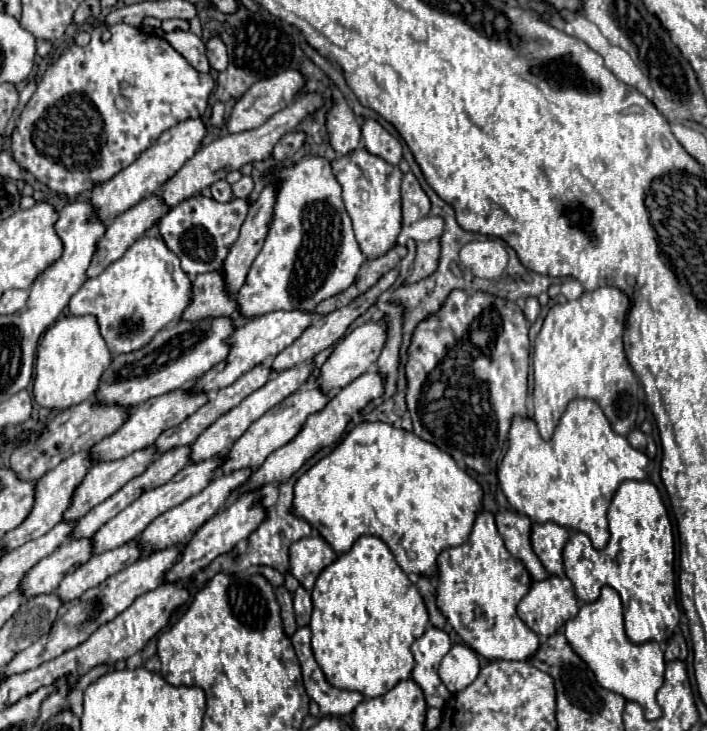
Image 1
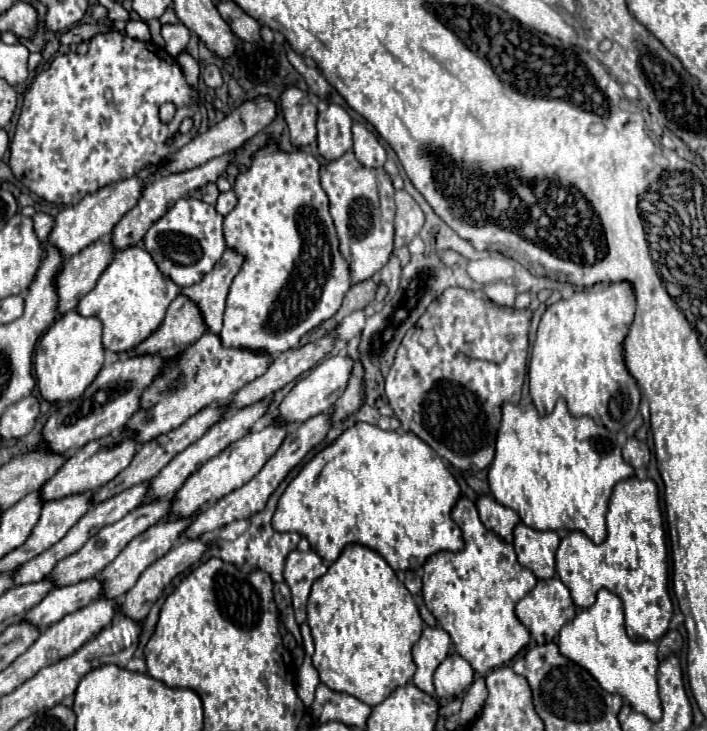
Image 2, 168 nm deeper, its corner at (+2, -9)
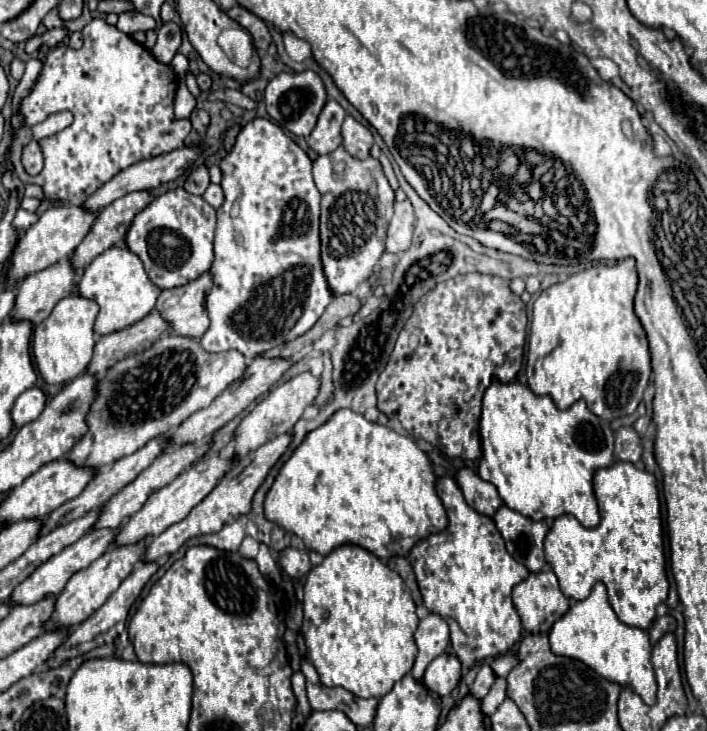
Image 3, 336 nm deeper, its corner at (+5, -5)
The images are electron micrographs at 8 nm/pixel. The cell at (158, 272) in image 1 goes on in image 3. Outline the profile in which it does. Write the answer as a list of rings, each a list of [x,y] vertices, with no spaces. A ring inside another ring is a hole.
[[[112,246],[112,248],[104,250],[100,256],[96,256],[84,268],[82,280],[78,284],[78,292],[84,298],[96,300],[96,304],[100,306],[100,312],[98,312],[98,318],[94,324],[94,332],[100,336],[122,330],[122,328],[132,326],[134,322],[142,320],[154,308],[156,296],[160,296],[160,288],[156,288],[150,282],[140,258],[136,254],[132,254],[130,250],[126,250],[124,246]]]

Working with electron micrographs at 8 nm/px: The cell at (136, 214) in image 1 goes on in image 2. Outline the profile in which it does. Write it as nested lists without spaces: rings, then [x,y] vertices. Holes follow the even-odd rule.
[[[97,240],[89,244],[79,254],[71,256],[63,270],[57,276],[57,294],[59,294],[59,314],[65,314],[77,306],[77,302],[95,288],[99,276],[113,260],[111,240]]]

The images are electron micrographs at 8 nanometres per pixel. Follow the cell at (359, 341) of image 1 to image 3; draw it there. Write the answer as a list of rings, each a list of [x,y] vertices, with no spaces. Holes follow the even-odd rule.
[[[304,372],[304,374],[298,374],[298,376],[278,384],[274,390],[270,390],[270,394],[262,402],[258,402],[256,408],[246,418],[242,418],[242,422],[238,424],[238,428],[234,432],[234,442],[236,442],[234,460],[240,460],[248,452],[274,440],[276,436],[290,432],[294,428],[294,424],[300,420],[304,408],[314,402],[318,388],[320,388],[320,378],[312,376],[310,372]]]

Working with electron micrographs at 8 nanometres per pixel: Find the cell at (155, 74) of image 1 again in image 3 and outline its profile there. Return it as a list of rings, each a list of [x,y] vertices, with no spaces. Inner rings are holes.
[[[94,18],[90,24],[84,26],[82,36],[84,36],[82,48],[74,50],[70,46],[58,46],[46,56],[42,74],[32,94],[24,98],[20,106],[26,118],[26,126],[22,126],[16,132],[16,138],[10,148],[10,160],[14,164],[18,178],[24,184],[38,184],[44,190],[44,198],[52,202],[66,202],[70,206],[80,206],[92,192],[96,192],[102,184],[106,184],[112,176],[116,176],[116,172],[140,160],[148,160],[152,156],[160,156],[176,148],[182,148],[186,136],[192,130],[190,120],[174,118],[172,106],[174,106],[174,94],[178,88],[178,78],[170,66],[154,60],[154,56],[148,52],[144,44],[138,44],[132,36],[116,30],[116,26],[110,26],[106,20]],[[62,110],[72,112],[74,116],[72,124],[56,132],[54,136],[38,140],[40,150],[44,154],[44,168],[38,176],[26,174],[20,158],[22,158],[22,148],[32,140],[30,128],[38,122],[44,122],[50,114],[56,114]]]

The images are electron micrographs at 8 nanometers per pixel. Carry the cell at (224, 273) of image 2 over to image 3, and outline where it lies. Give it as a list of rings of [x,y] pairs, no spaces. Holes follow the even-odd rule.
[[[206,272],[198,280],[180,286],[162,290],[156,302],[156,310],[166,320],[172,334],[200,338],[208,330],[208,316],[206,316],[206,294],[212,288],[212,276]]]

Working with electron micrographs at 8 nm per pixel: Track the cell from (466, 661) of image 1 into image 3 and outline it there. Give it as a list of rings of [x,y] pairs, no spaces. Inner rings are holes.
[[[440,654],[436,656],[426,672],[424,672],[424,684],[430,692],[436,692],[438,696],[448,696],[460,680],[460,660],[454,654]]]

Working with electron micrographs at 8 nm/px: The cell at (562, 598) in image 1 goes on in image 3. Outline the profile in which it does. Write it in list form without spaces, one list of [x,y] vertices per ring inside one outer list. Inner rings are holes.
[[[552,570],[530,574],[512,588],[514,606],[522,618],[524,630],[548,634],[552,624],[568,612],[568,598],[560,592]]]

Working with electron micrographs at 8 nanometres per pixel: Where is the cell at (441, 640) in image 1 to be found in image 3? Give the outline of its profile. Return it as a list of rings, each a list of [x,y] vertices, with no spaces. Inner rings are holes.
[[[428,614],[426,618],[420,620],[418,630],[414,634],[414,640],[416,640],[416,646],[418,646],[418,656],[416,656],[416,662],[414,662],[414,668],[412,668],[412,676],[420,682],[426,666],[436,656],[440,656],[450,642],[448,624],[440,616]]]

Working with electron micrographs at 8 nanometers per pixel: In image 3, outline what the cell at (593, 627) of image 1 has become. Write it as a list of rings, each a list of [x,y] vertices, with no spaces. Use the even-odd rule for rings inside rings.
[[[602,582],[592,588],[588,598],[572,602],[570,610],[560,620],[556,620],[550,630],[550,646],[558,656],[576,658],[588,664],[600,676],[622,686],[630,686],[646,704],[654,704],[656,678],[650,662],[652,644],[648,640],[648,630],[628,626],[616,618]]]

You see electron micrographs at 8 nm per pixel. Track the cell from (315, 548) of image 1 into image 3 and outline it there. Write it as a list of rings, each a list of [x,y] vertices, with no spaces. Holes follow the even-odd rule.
[[[288,546],[288,548],[284,548],[284,552],[278,554],[278,562],[290,578],[304,578],[310,570],[310,560],[308,560],[306,550]]]

